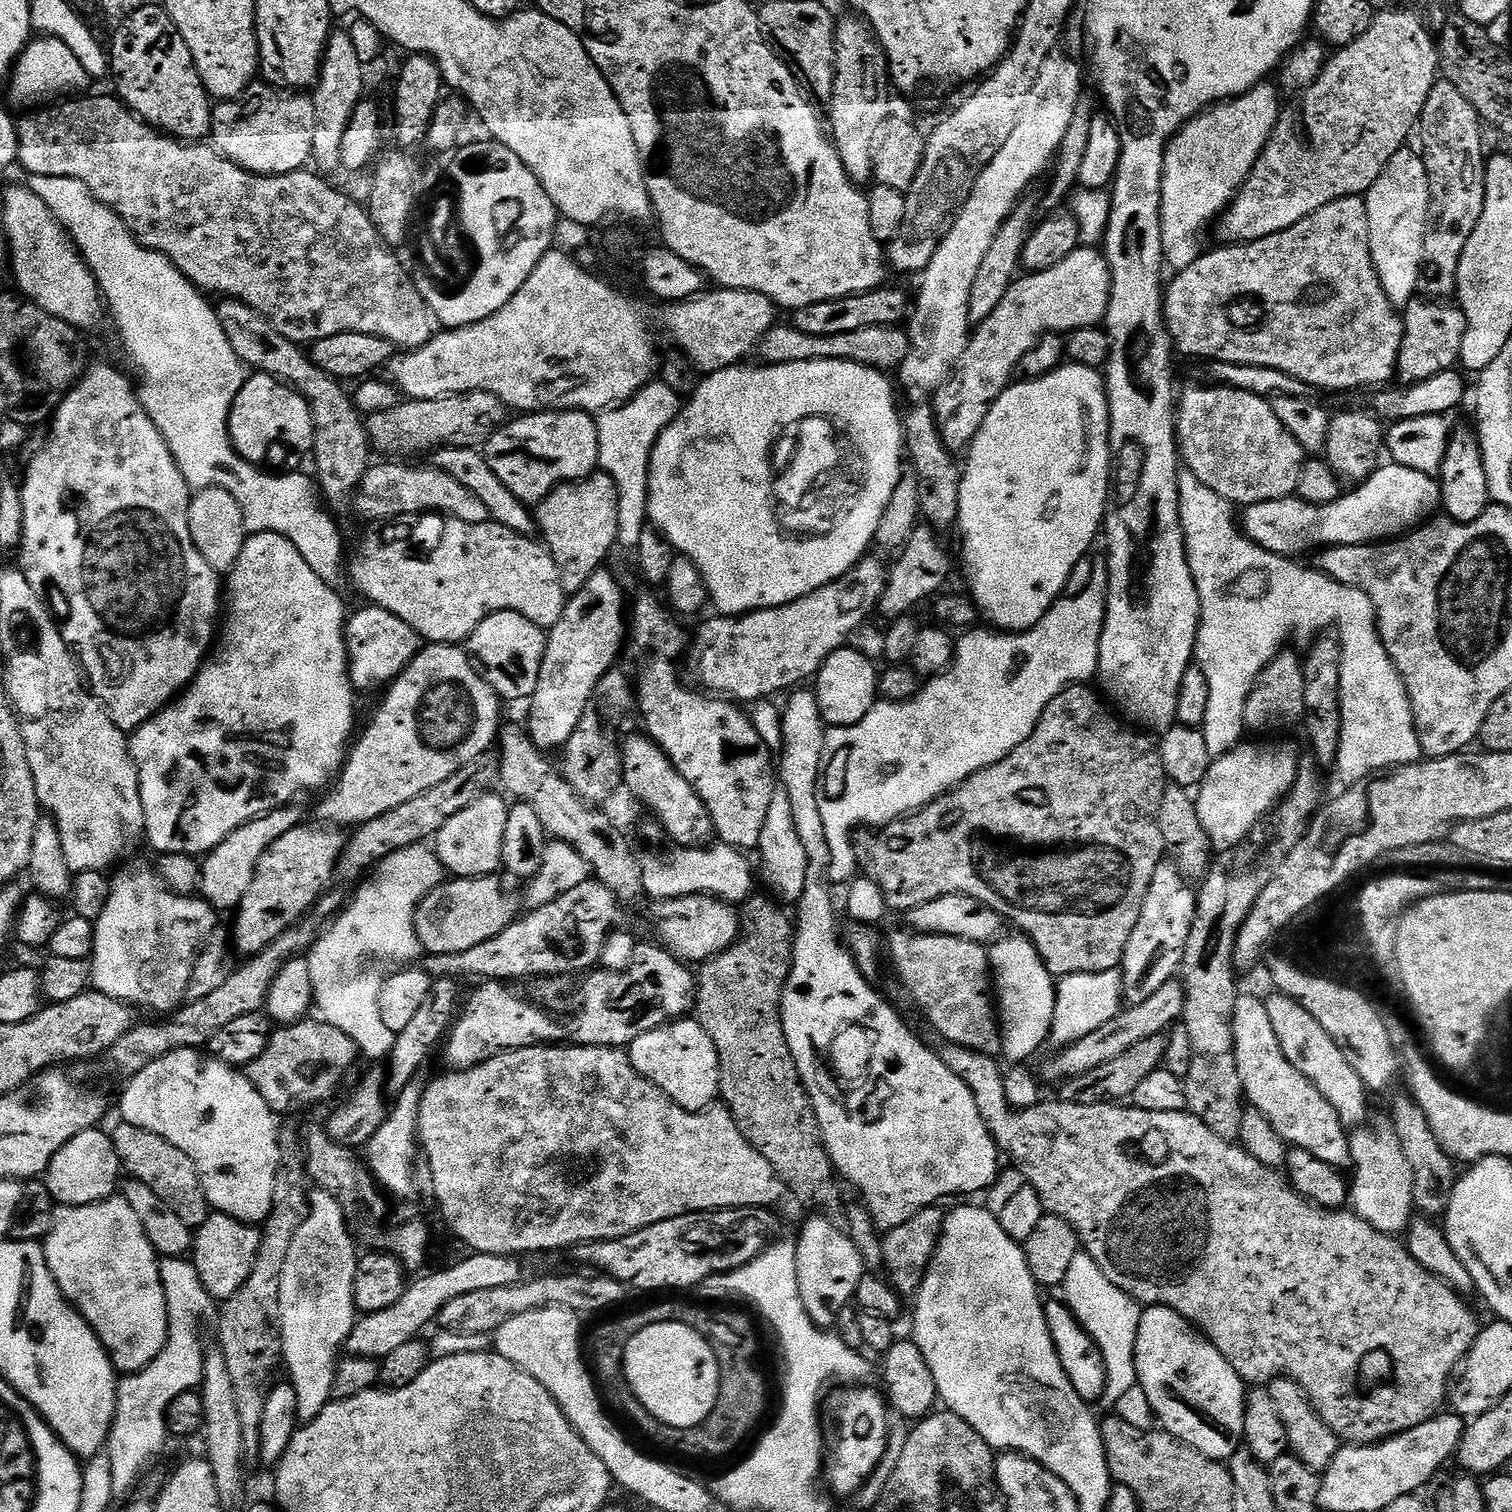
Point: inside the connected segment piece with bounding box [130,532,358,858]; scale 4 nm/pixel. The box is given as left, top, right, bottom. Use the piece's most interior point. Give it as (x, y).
(270, 718)

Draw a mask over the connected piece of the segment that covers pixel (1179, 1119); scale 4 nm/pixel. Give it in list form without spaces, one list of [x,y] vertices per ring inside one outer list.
[[[945,1043],[943,1047],[939,1049],[942,1062],[946,1062],[946,1066],[950,1066],[950,1070],[954,1070],[954,1074],[958,1074],[958,1078],[962,1078],[966,1082],[966,1086],[970,1086],[970,1094],[974,1094],[974,1102],[978,1102],[978,1114],[982,1114],[982,1118],[986,1122],[990,1134],[996,1139],[997,1145],[1006,1153],[1007,1159],[1009,1156],[1012,1159],[1009,1161],[1024,1175],[1027,1187],[1033,1188],[1038,1194],[1038,1198],[1042,1198],[1042,1206],[1045,1213],[1061,1216],[1063,1220],[1070,1222],[1072,1228],[1078,1234],[1081,1249],[1088,1252],[1094,1258],[1094,1262],[1098,1262],[1098,1266],[1102,1266],[1102,1274],[1106,1274],[1106,1278],[1110,1278],[1110,1282],[1114,1282],[1114,1286],[1118,1286],[1118,1290],[1130,1294],[1141,1306],[1160,1304],[1163,1308],[1169,1308],[1178,1314],[1182,1314],[1182,1318],[1186,1318],[1190,1323],[1196,1325],[1203,1332],[1206,1339],[1220,1351],[1222,1358],[1226,1358],[1226,1362],[1230,1362],[1230,1366],[1234,1366],[1234,1370],[1239,1374],[1240,1379],[1244,1381],[1245,1385],[1266,1386],[1270,1381],[1279,1376],[1288,1376],[1291,1380],[1297,1380],[1302,1386],[1304,1393],[1310,1398],[1310,1402],[1316,1407],[1318,1415],[1326,1422],[1326,1426],[1330,1426],[1330,1430],[1334,1430],[1334,1434],[1339,1436],[1341,1441],[1350,1444],[1375,1444],[1377,1440],[1388,1440],[1389,1437],[1396,1436],[1399,1432],[1405,1432],[1422,1422],[1431,1420],[1433,1416],[1443,1409],[1440,1408],[1443,1404],[1445,1407],[1446,1397],[1449,1395],[1450,1385],[1454,1380],[1454,1373],[1461,1367],[1464,1357],[1468,1355],[1468,1352],[1474,1346],[1476,1335],[1480,1333],[1482,1324],[1481,1321],[1476,1321],[1476,1316],[1472,1313],[1471,1306],[1464,1301],[1467,1299],[1445,1280],[1438,1278],[1430,1270],[1423,1268],[1409,1254],[1407,1247],[1401,1241],[1400,1244],[1396,1241],[1399,1239],[1395,1235],[1380,1232],[1370,1222],[1366,1222],[1361,1216],[1356,1215],[1351,1210],[1333,1210],[1331,1208],[1322,1208],[1320,1205],[1312,1203],[1312,1201],[1306,1199],[1302,1194],[1295,1192],[1292,1189],[1291,1183],[1281,1173],[1281,1177],[1276,1173],[1279,1171],[1275,1167],[1258,1162],[1258,1158],[1251,1156],[1245,1148],[1240,1147],[1239,1143],[1214,1134],[1214,1130],[1210,1130],[1210,1126],[1206,1126],[1197,1116],[1193,1116],[1187,1110],[1182,1112],[1151,1112],[1150,1110],[1142,1110],[1135,1106],[1117,1106],[1112,1102],[1102,1104],[1073,1104],[1071,1100],[1059,1098],[1053,1098],[1053,1100],[1045,1099],[1032,1108],[1017,1110],[1012,1107],[1012,1104],[1006,1098],[1006,1090],[1004,1089],[1005,1073],[1002,1071],[1002,1068],[1000,1072],[999,1066],[996,1065],[998,1063],[997,1057],[987,1056],[981,1052],[975,1052],[969,1048],[958,1046],[957,1044]]]

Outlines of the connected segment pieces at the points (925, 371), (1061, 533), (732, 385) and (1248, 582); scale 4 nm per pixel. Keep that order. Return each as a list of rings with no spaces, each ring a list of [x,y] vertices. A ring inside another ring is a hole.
[[[1053,54],[1046,58],[1046,63],[1042,65],[1042,70],[1038,73],[1038,82],[1034,82],[1034,90],[1030,90],[1030,94],[1026,103],[1023,106],[1022,114],[1018,114],[1018,123],[1014,126],[1014,131],[1010,134],[1010,138],[1006,138],[1006,142],[1002,145],[1002,150],[998,150],[998,154],[994,154],[994,158],[989,164],[984,167],[982,174],[974,182],[974,190],[970,194],[970,198],[965,202],[964,207],[956,213],[951,228],[948,233],[940,239],[940,245],[938,250],[934,254],[934,258],[930,258],[930,262],[924,268],[920,280],[920,293],[914,296],[914,307],[910,312],[910,319],[906,324],[906,331],[910,338],[911,350],[906,354],[906,358],[901,362],[898,369],[898,375],[900,375],[900,384],[908,391],[909,401],[912,402],[924,402],[929,399],[941,386],[948,381],[948,375],[950,375],[956,368],[956,363],[962,358],[962,354],[966,350],[968,345],[968,338],[970,335],[970,325],[968,323],[968,314],[970,312],[970,286],[974,286],[974,277],[978,274],[978,265],[982,263],[982,257],[986,254],[986,249],[990,246],[990,242],[994,242],[994,234],[998,234],[998,230],[1002,226],[1002,222],[1006,222],[1006,218],[1016,209],[1017,204],[1020,203],[1024,192],[1040,175],[1047,173],[1049,169],[1053,167],[1054,161],[1060,151],[1060,143],[1062,138],[1066,138],[1066,130],[1070,127],[1070,121],[1072,115],[1074,115],[1074,106],[1078,106],[1080,101],[1080,93],[1082,91],[1082,85],[1080,85],[1080,68],[1071,60],[1068,56],[1060,56],[1061,54]]]
[[[1071,362],[1037,380],[1013,383],[986,414],[986,422],[966,449],[968,461],[962,464],[958,529],[964,539],[964,576],[972,587],[970,596],[977,609],[988,615],[989,625],[1005,633],[1033,628],[1065,595],[1070,570],[1089,555],[1088,547],[1101,535],[1112,467],[1108,425],[1103,375]]]
[[[807,360],[806,362],[786,362],[785,364],[765,364],[760,362],[756,363],[757,365],[748,363],[732,364],[730,367],[723,368],[717,372],[707,373],[703,377],[704,381],[692,392],[692,401],[689,404],[687,401],[681,407],[680,415],[676,417],[676,420],[670,422],[670,426],[666,426],[666,430],[662,430],[662,434],[652,451],[650,470],[648,471],[649,521],[659,528],[662,535],[675,546],[679,555],[690,558],[698,566],[698,570],[708,587],[711,603],[714,608],[716,604],[717,609],[715,611],[722,616],[743,616],[745,612],[761,612],[764,608],[777,608],[783,604],[794,602],[798,598],[802,598],[806,594],[810,594],[814,590],[818,590],[822,586],[842,578],[842,574],[846,574],[856,563],[864,559],[866,553],[871,549],[868,547],[873,547],[878,524],[882,521],[883,511],[889,505],[891,495],[894,494],[894,489],[898,486],[900,476],[903,475],[906,469],[906,454],[898,454],[896,456],[896,473],[898,474],[892,474],[894,448],[890,446],[888,436],[886,436],[886,428],[884,428],[886,426],[886,414],[895,412],[892,415],[892,422],[902,422],[902,416],[898,411],[896,396],[892,393],[892,384],[888,381],[889,377],[885,373],[880,372],[877,368],[867,368],[849,360]],[[819,410],[841,412],[845,421],[851,422],[859,430],[860,441],[866,442],[866,454],[870,459],[870,479],[866,484],[867,489],[864,492],[864,496],[861,497],[861,505],[858,511],[853,513],[849,521],[844,523],[841,531],[832,536],[832,540],[812,540],[812,544],[788,544],[788,540],[780,540],[780,536],[776,536],[776,524],[772,524],[772,512],[768,512],[768,475],[773,472],[772,460],[768,456],[768,444],[772,444],[772,440],[778,440],[776,432],[780,432],[780,428],[784,428],[784,424],[788,424],[798,418],[804,420],[810,416],[815,416]]]
[[[1187,470],[1180,473],[1180,521],[1184,531],[1184,549],[1188,565],[1194,574],[1194,586],[1198,586],[1200,599],[1200,629],[1196,632],[1194,660],[1208,676],[1210,703],[1212,703],[1213,758],[1222,755],[1222,740],[1226,734],[1236,733],[1236,712],[1244,712],[1248,693],[1264,668],[1279,652],[1285,651],[1287,640],[1300,635],[1305,642],[1334,629],[1342,652],[1342,686],[1340,709],[1342,710],[1342,734],[1340,749],[1336,755],[1335,771],[1340,771],[1341,785],[1357,784],[1374,772],[1396,768],[1400,764],[1415,764],[1421,759],[1420,743],[1414,726],[1414,714],[1406,686],[1390,658],[1386,646],[1382,646],[1380,631],[1376,628],[1376,611],[1370,598],[1357,588],[1338,583],[1315,567],[1303,568],[1300,562],[1287,556],[1279,556],[1258,546],[1244,535],[1238,516],[1230,501],[1222,499],[1210,486],[1202,486],[1198,478]]]

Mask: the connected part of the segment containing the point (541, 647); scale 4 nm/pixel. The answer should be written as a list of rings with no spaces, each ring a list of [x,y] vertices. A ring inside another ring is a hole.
[[[495,612],[476,627],[474,634],[468,636],[466,651],[476,673],[500,695],[501,701],[527,701],[534,694],[534,690],[538,690],[538,670],[542,670],[547,641],[545,629],[530,622],[530,618],[522,618],[522,614],[517,612]]]

